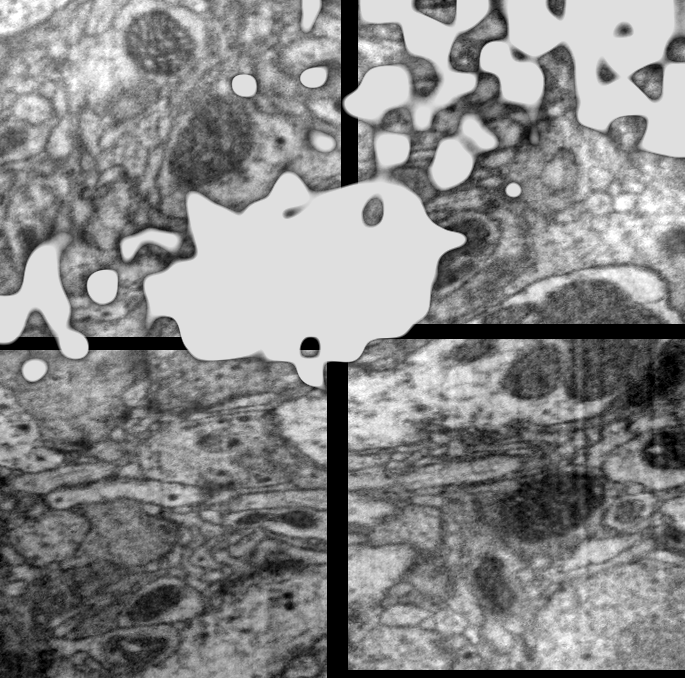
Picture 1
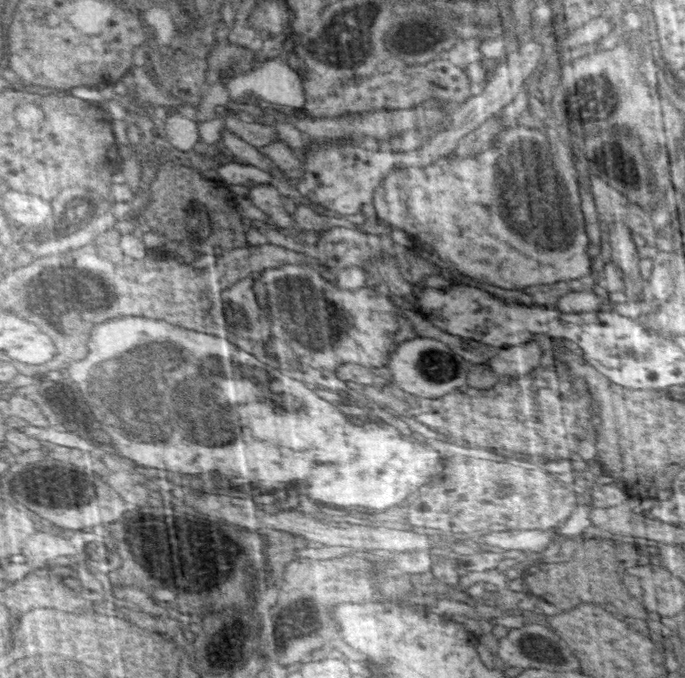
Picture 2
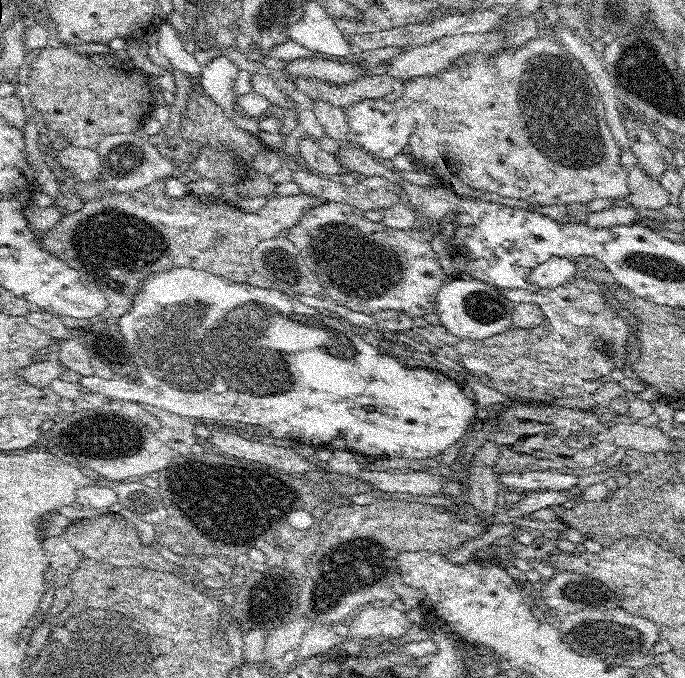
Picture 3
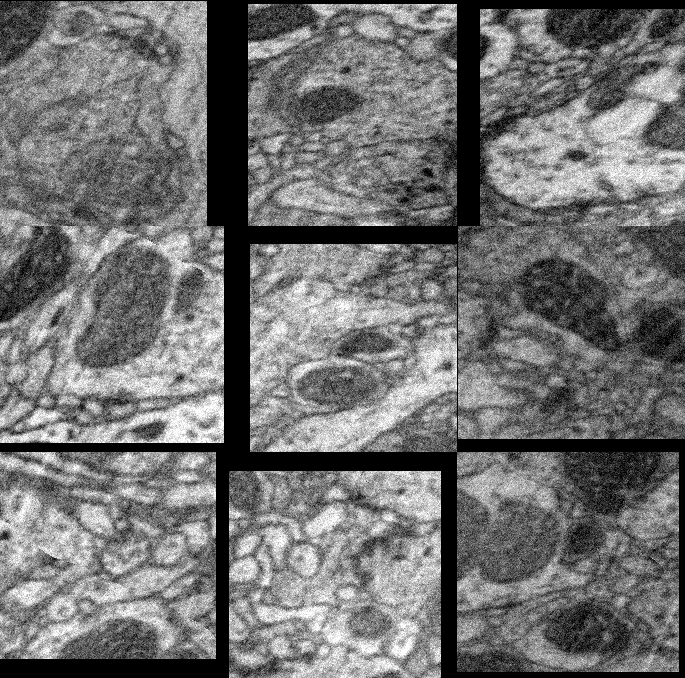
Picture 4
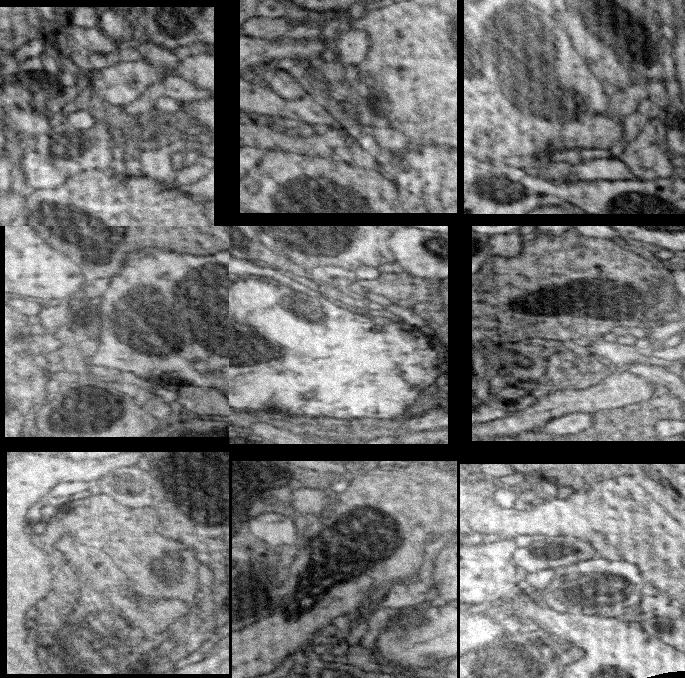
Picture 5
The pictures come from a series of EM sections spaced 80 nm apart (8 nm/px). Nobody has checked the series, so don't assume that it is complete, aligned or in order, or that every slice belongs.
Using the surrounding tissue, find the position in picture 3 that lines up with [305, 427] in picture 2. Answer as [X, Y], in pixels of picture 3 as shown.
[351, 372]

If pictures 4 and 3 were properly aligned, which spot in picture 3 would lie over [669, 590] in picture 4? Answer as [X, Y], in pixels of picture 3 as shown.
[22, 394]

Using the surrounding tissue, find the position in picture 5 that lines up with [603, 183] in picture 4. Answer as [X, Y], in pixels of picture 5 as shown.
[312, 393]

